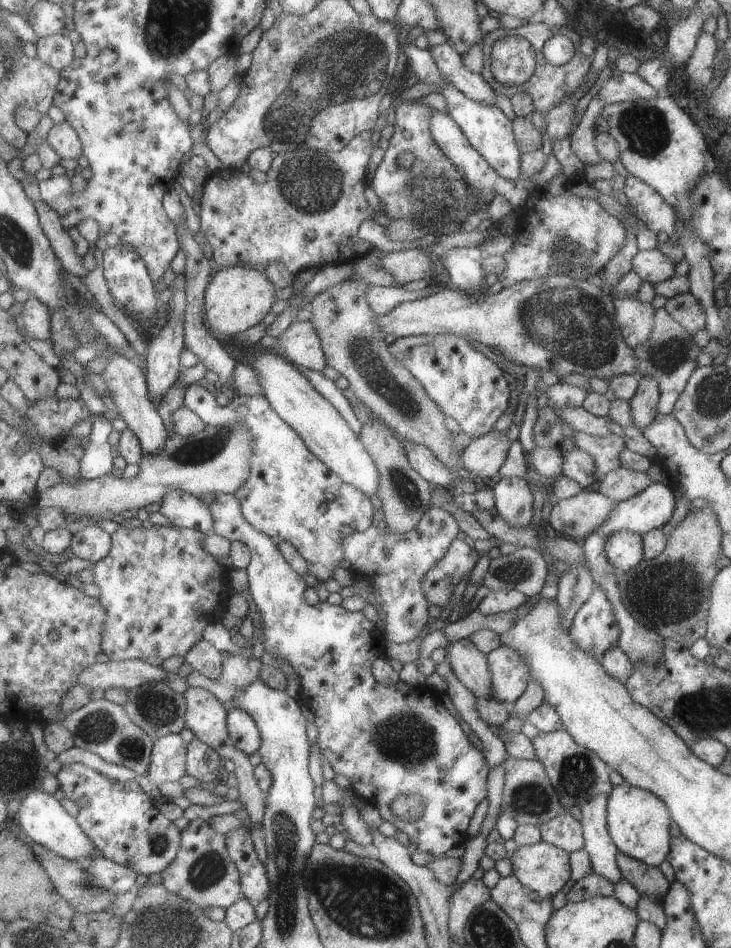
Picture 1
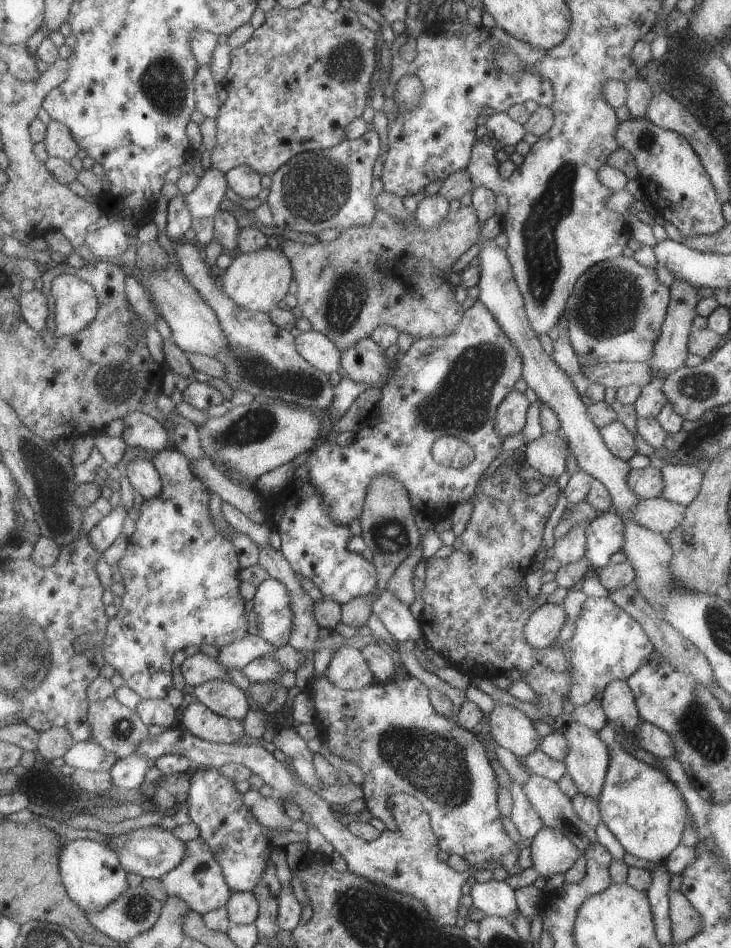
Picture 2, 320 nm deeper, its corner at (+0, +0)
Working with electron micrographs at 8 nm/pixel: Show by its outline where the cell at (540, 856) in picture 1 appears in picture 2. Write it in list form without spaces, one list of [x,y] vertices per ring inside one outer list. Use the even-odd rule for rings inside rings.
[[[547,826],[532,840],[530,847],[532,866],[539,876],[546,879],[558,872],[565,874],[571,870],[581,854],[568,836]]]

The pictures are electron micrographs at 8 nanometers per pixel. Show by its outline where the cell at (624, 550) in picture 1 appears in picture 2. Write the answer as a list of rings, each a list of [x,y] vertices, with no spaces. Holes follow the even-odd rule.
[[[612,508],[599,513],[586,524],[584,557],[593,567],[605,567],[609,557],[623,544],[622,519]]]

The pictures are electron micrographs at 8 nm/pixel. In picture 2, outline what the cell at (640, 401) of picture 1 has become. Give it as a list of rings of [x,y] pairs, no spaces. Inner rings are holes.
[[[673,279],[669,290],[670,299],[666,306],[665,318],[660,328],[659,338],[655,343],[651,358],[647,362],[650,366],[652,378],[666,377],[666,374],[684,364],[685,354],[687,354],[686,344],[688,336],[693,330],[691,321],[696,315],[696,302],[701,298],[696,286],[679,279]]]

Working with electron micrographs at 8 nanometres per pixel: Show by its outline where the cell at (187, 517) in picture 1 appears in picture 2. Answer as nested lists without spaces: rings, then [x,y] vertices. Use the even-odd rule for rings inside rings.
[[[133,459],[126,466],[131,484],[138,490],[144,499],[157,498],[163,490],[163,481],[155,463],[151,459]]]

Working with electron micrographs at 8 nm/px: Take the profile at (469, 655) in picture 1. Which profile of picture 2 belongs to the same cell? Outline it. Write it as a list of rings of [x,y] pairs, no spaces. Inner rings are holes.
[[[495,704],[489,715],[489,726],[494,740],[510,750],[519,761],[541,746],[542,738],[535,724],[511,704]]]

